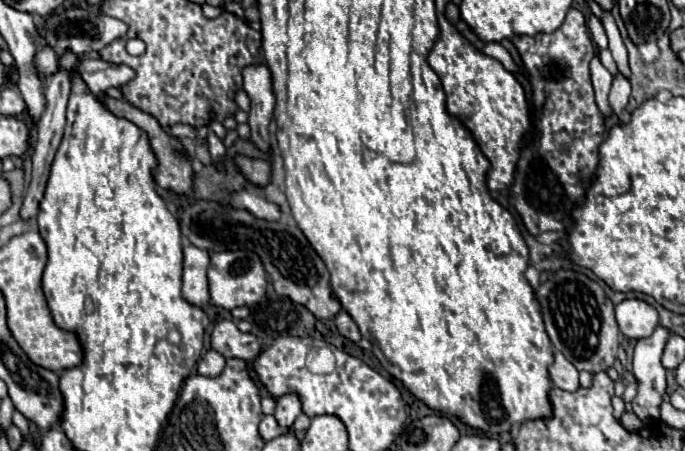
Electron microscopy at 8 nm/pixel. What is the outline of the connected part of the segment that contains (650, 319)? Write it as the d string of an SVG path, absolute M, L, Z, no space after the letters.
M624 299L614 307L620 331L628 339L648 337L658 325L658 311L640 299Z

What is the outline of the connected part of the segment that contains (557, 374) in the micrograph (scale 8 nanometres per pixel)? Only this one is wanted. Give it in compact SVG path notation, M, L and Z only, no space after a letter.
M554 351L554 363L548 367L548 373L554 387L566 389L566 391L574 391L580 387L578 369L560 351Z

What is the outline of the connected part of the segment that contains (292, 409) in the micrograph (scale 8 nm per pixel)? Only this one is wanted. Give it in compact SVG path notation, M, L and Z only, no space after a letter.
M290 393L288 397L278 397L276 399L276 413L274 417L278 419L280 425L284 427L292 427L294 419L302 413L302 405L300 405L300 397L296 397L296 393Z

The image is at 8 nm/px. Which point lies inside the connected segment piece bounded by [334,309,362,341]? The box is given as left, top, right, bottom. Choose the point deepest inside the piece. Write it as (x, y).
(345, 323)

